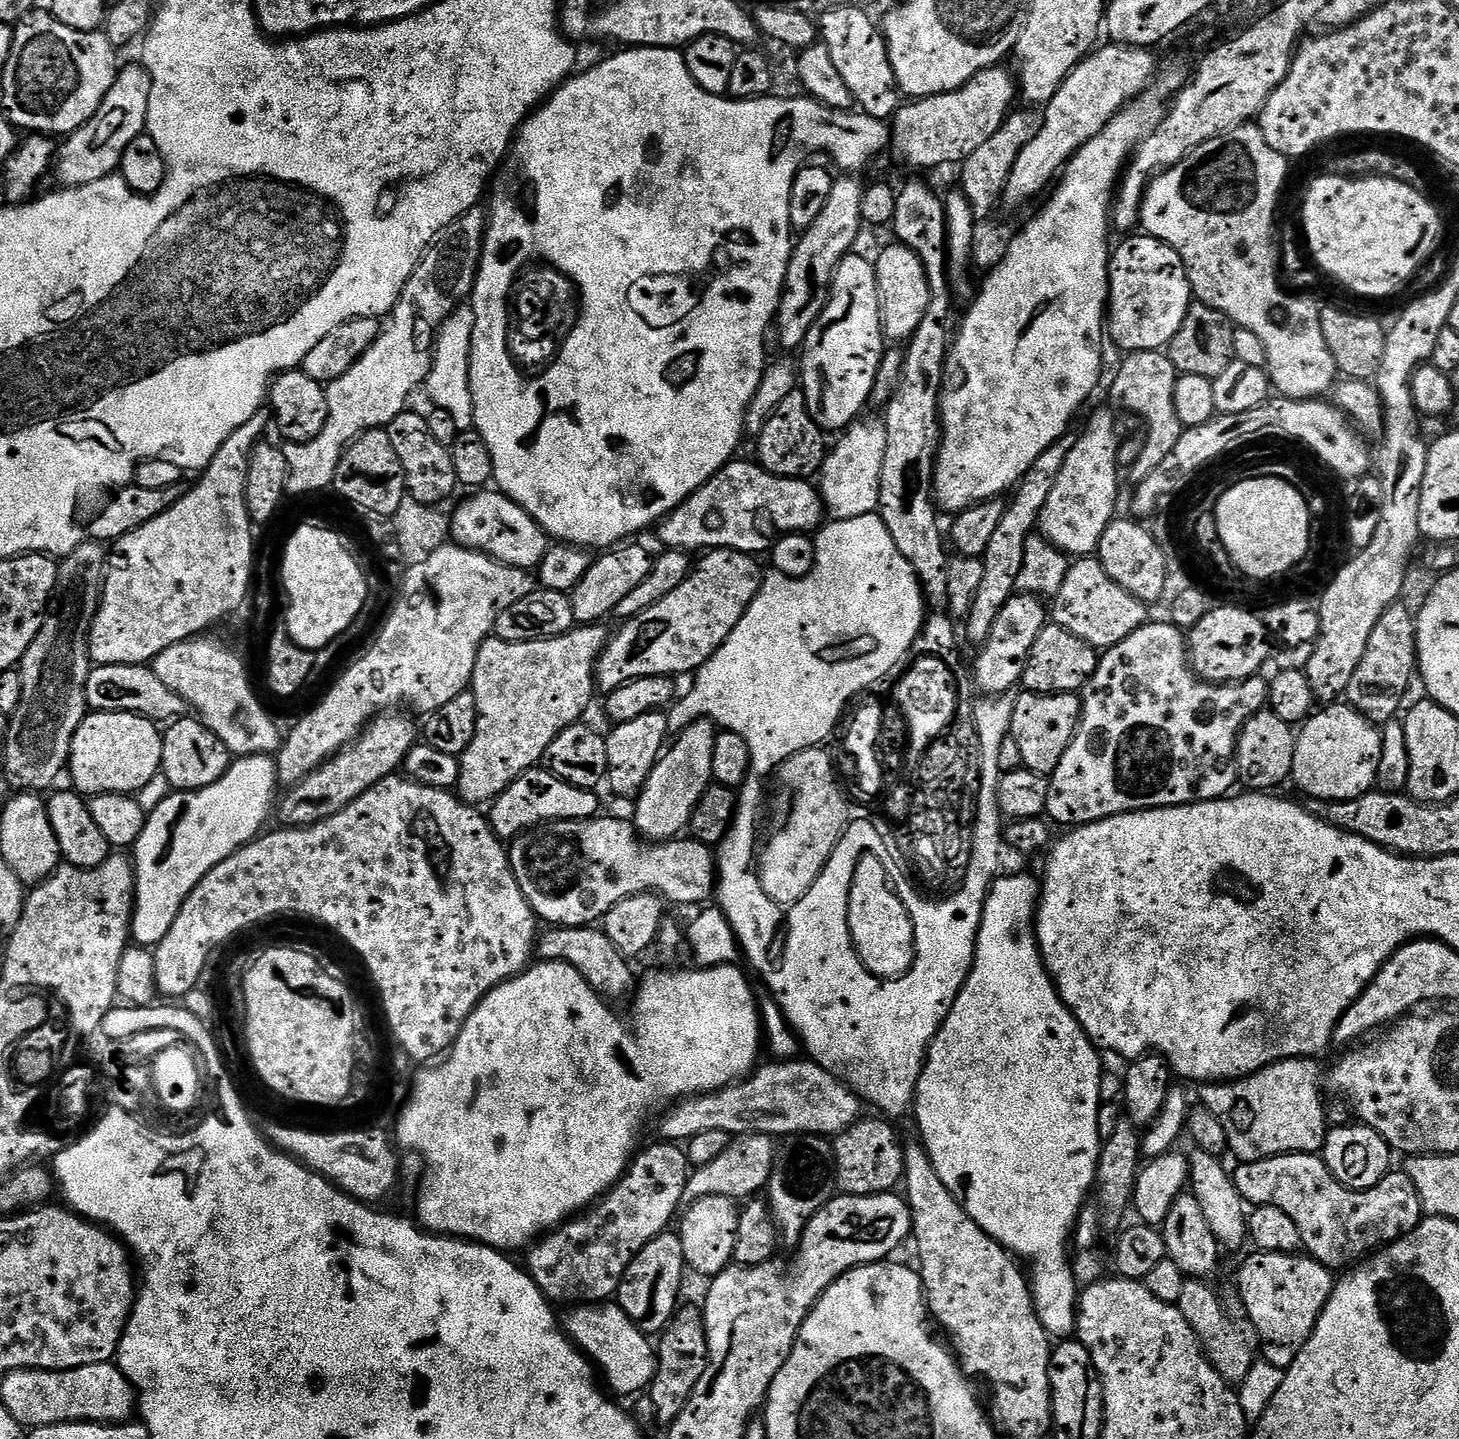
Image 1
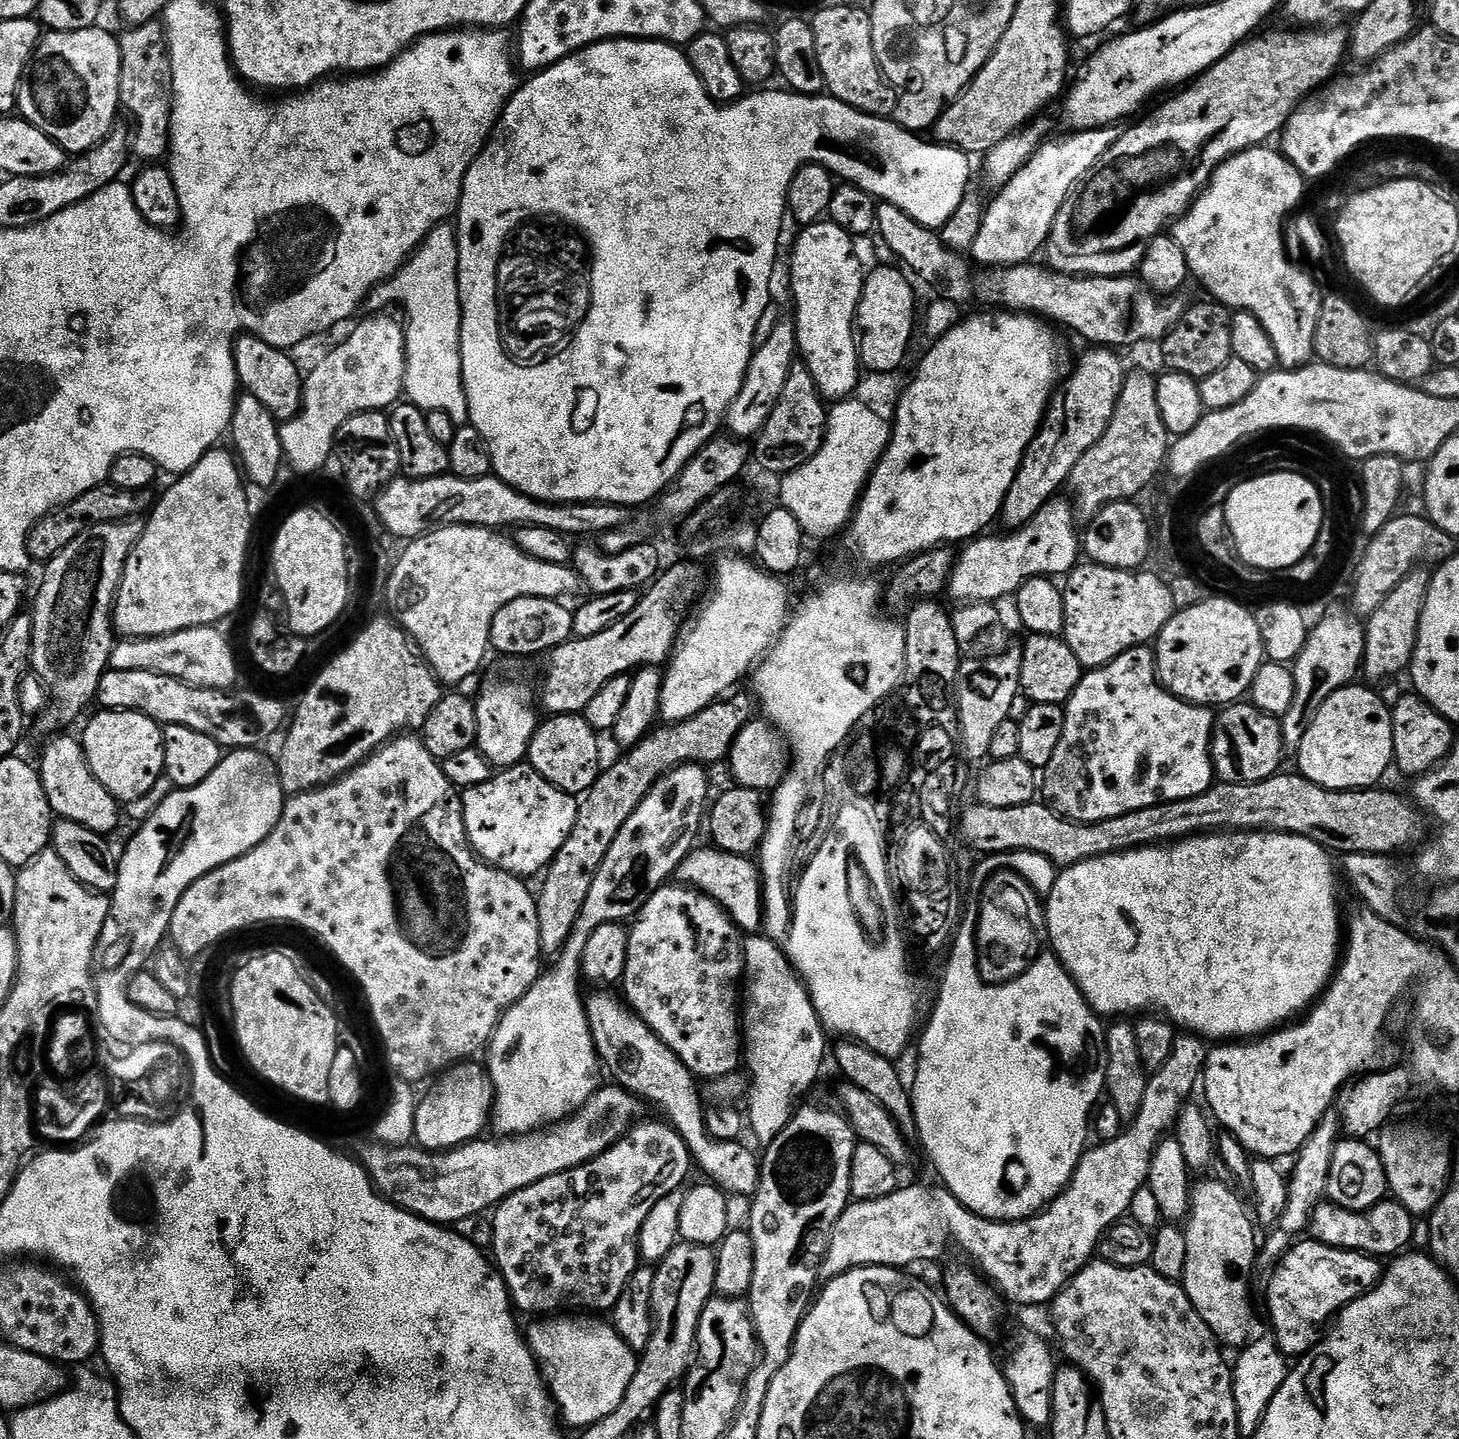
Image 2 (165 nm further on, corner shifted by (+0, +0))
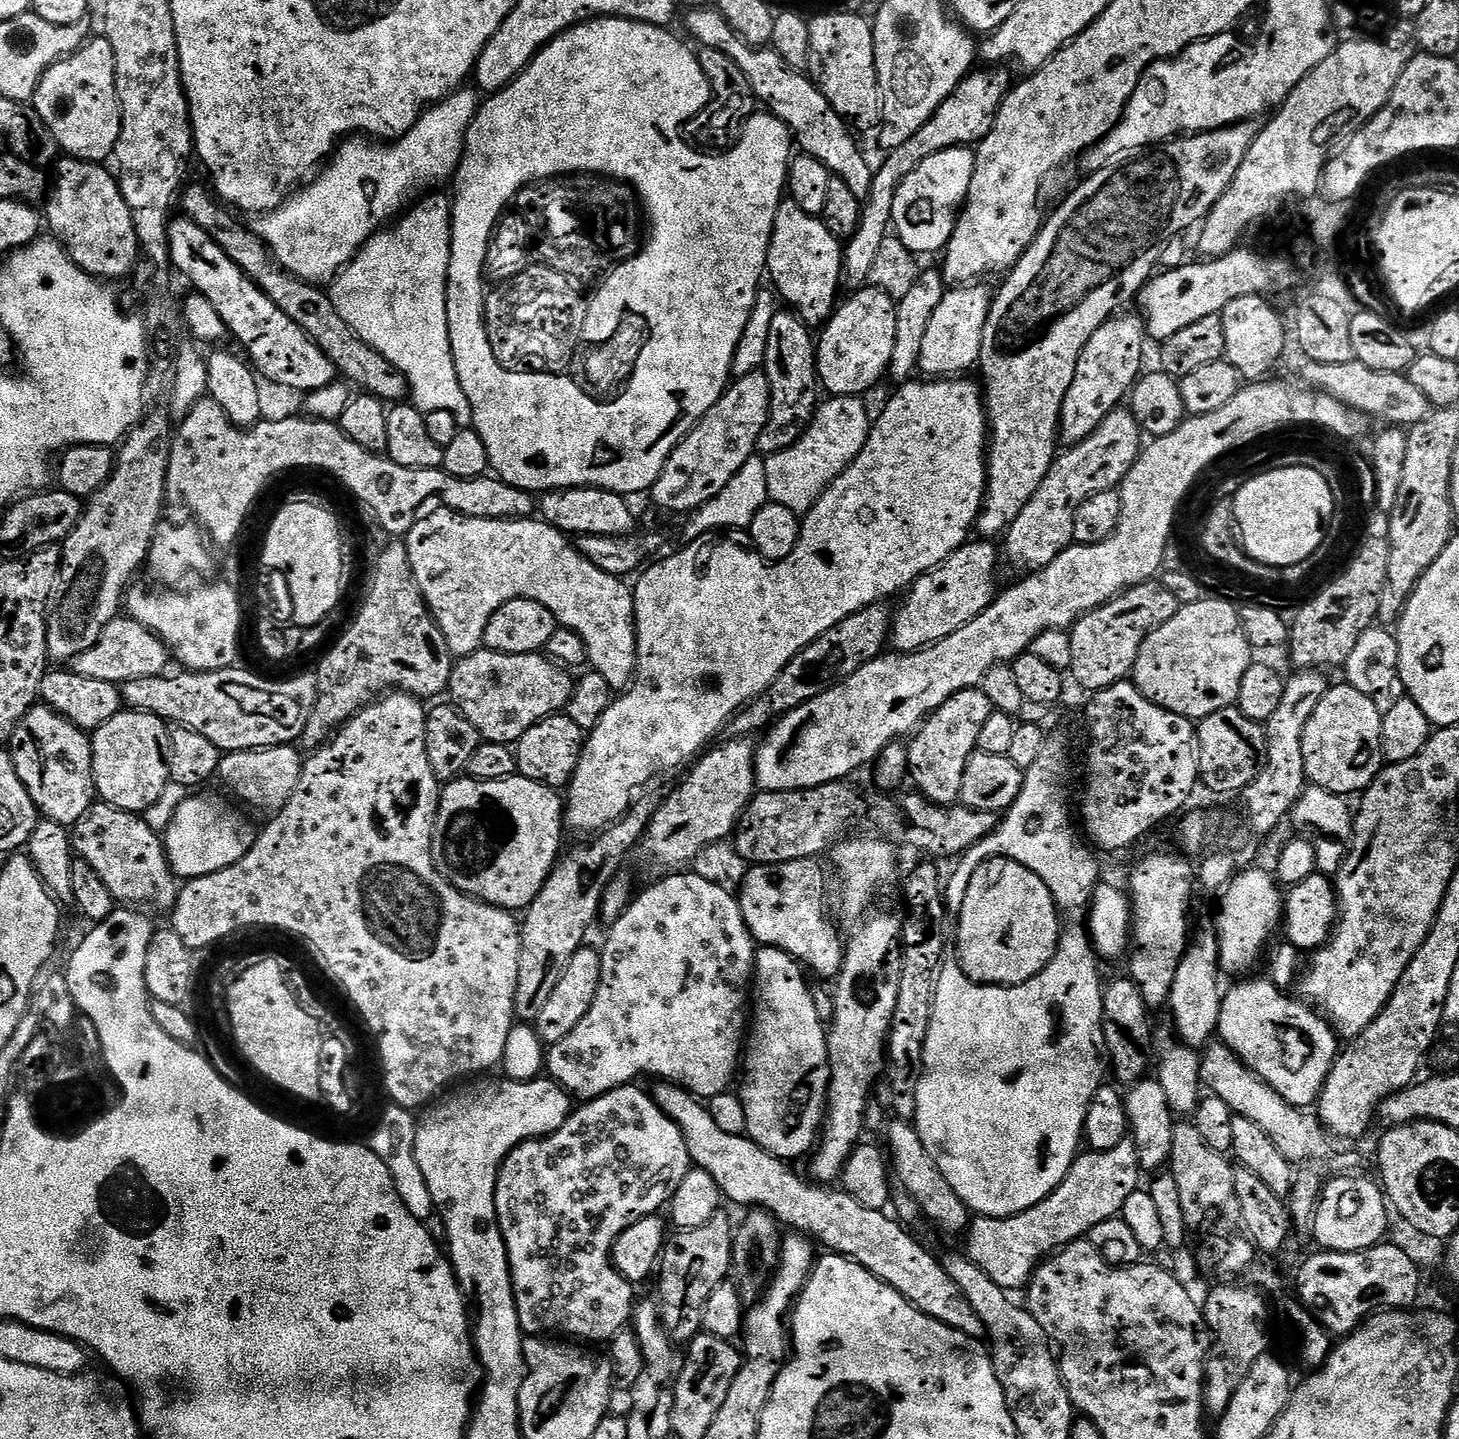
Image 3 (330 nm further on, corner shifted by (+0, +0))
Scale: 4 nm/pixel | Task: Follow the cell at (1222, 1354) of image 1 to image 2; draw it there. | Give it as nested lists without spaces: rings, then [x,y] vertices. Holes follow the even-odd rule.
[[[1197,1179],[1192,1185],[1192,1209],[1183,1225],[1186,1270],[1182,1287],[1217,1341],[1225,1349],[1241,1350],[1262,1336],[1252,1305],[1252,1267],[1255,1269],[1258,1264],[1258,1236],[1256,1240],[1257,1225],[1249,1209],[1244,1209],[1237,1189],[1228,1184]]]

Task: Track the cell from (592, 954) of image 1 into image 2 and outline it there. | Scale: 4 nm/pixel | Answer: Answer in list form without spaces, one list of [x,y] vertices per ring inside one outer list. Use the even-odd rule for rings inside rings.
[[[596,990],[584,1001],[584,1013],[588,1015],[588,1025],[594,1038],[596,1055],[600,1063],[613,1076],[619,1087],[634,1094],[641,1102],[653,1104],[664,1111],[663,1119],[684,1139],[688,1155],[695,1167],[705,1172],[707,1179],[721,1188],[729,1197],[751,1197],[760,1184],[760,1160],[744,1145],[734,1140],[715,1140],[706,1130],[704,1113],[706,1104],[700,1101],[700,1092],[696,1089],[697,1077],[680,1061],[678,1054],[642,1022],[637,1012],[633,1012],[627,1003],[612,990]]]

